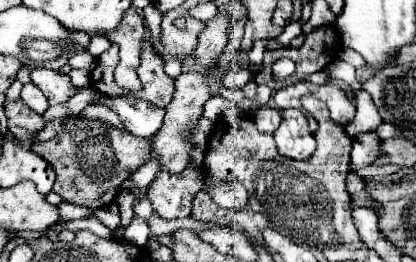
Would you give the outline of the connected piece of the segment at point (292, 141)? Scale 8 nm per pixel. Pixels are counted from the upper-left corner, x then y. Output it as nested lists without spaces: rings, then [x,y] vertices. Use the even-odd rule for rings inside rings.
[[[294,108],[282,112],[282,124],[274,132],[274,140],[276,140],[280,154],[292,160],[310,158],[316,148],[314,136],[308,130],[306,116]]]

